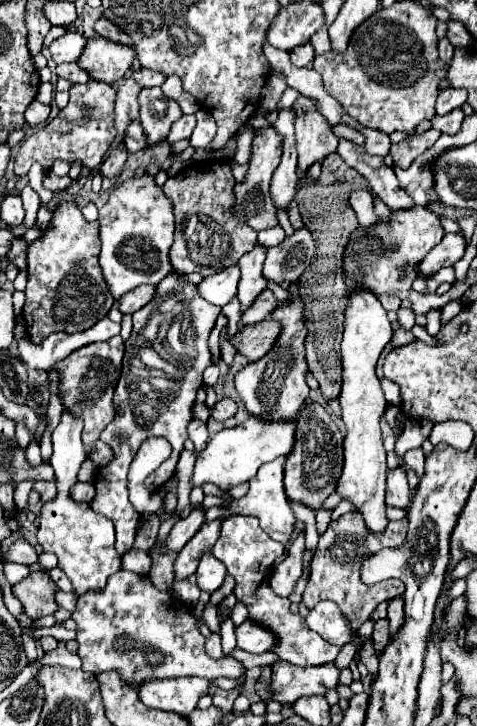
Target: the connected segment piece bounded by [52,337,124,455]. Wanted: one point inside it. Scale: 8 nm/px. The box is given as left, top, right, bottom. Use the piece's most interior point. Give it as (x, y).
(86, 378)

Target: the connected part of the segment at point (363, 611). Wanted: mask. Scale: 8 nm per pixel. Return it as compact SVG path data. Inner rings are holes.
M354 511L342 515L338 521L330 523L326 533L320 535L318 549L312 557L310 579L304 589L302 603L308 609L312 609L312 601L322 601L322 599L334 601L340 607L340 611L348 617L348 621L352 625L352 633L354 633L354 643L358 643L358 639L360 639L358 629L362 627L364 621L372 619L376 607L382 601L404 593L404 583L400 579L386 579L376 585L366 585L364 581L360 581L360 561L364 561L364 551L398 547L404 541L406 531L408 531L408 519L398 519L398 521L388 521L384 533L368 533L364 519L360 517L360 513L354 513Z

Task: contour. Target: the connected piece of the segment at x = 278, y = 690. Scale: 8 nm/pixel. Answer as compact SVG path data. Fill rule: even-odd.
M286 661L272 665L270 691L272 699L286 705L294 703L302 695L324 695L326 689L338 685L340 671L328 663L318 667L296 667Z

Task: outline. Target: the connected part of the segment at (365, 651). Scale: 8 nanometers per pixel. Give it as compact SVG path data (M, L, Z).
M372 639L364 643L364 647L358 651L358 655L360 655L360 663L366 665L368 673L376 675L378 673L378 655L374 651L374 641Z

